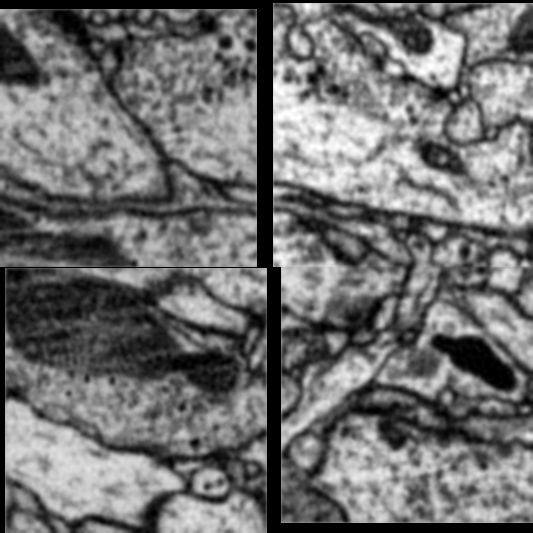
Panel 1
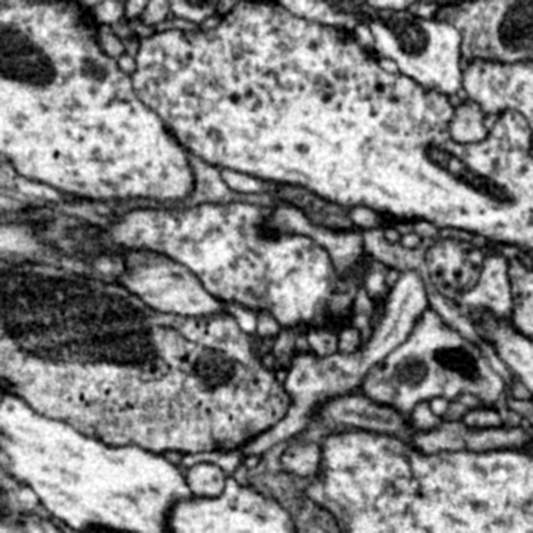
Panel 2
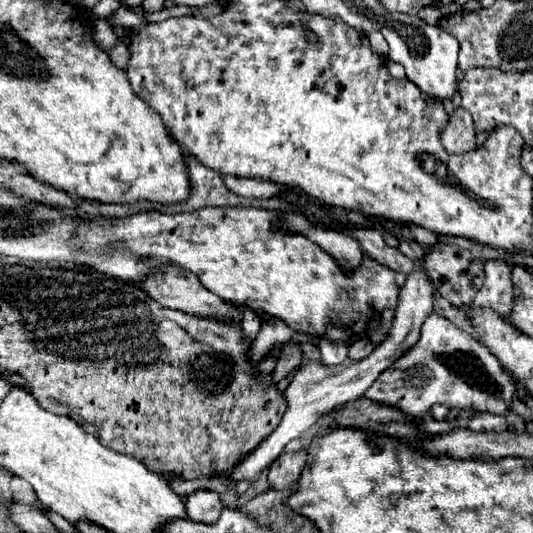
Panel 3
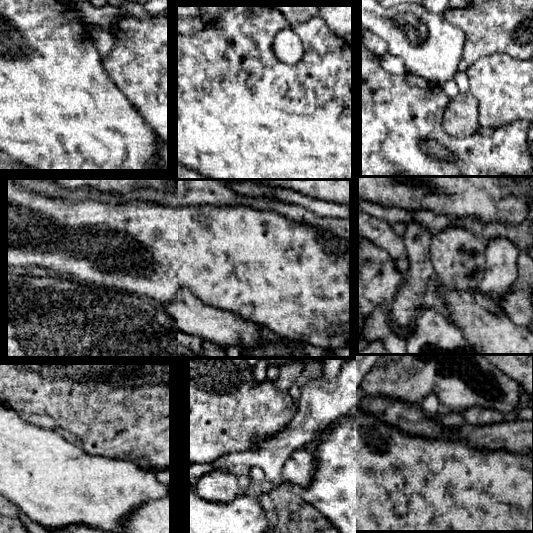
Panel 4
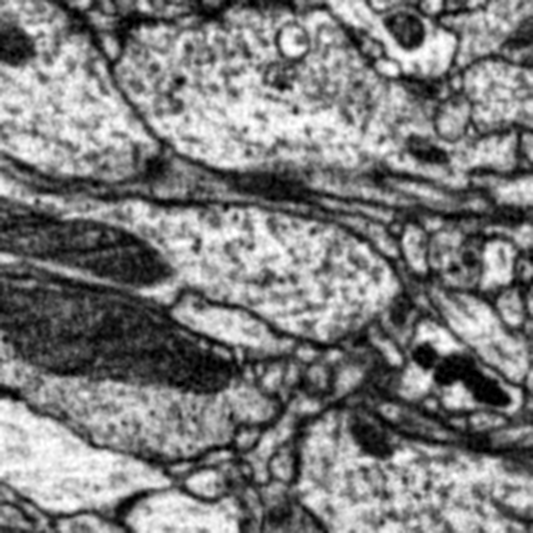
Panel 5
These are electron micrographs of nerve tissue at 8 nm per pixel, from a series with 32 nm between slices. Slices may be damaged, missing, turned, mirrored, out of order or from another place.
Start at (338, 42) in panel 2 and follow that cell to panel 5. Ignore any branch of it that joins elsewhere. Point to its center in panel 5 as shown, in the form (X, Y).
(222, 94)

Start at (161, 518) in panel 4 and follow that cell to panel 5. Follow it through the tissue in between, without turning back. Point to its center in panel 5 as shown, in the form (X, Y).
(172, 519)

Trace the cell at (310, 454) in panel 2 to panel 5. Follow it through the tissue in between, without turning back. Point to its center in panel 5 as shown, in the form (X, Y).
(283, 468)

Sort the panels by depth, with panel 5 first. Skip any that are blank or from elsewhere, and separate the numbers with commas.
5, 4, 1, 3, 2

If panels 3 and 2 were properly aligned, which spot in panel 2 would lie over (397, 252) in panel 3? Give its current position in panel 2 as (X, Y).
(397, 245)

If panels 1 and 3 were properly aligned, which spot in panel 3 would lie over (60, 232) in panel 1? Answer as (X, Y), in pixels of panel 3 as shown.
(86, 228)

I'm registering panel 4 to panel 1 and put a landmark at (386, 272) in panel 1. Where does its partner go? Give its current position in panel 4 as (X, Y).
(375, 279)

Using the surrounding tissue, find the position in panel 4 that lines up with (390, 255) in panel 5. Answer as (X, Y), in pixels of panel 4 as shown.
(393, 252)

